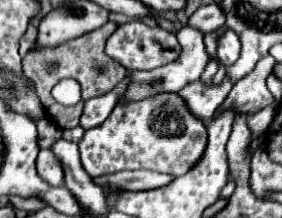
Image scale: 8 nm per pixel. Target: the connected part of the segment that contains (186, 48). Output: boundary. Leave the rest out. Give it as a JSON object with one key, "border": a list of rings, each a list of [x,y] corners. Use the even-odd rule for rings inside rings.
{"border":[[[180,28],[178,32],[178,40],[180,40],[180,46],[182,46],[182,52],[180,52],[180,58],[174,60],[172,64],[164,66],[164,68],[156,68],[156,70],[150,70],[150,72],[130,72],[132,76],[132,84],[128,86],[126,94],[122,96],[120,102],[124,100],[140,100],[144,96],[152,96],[156,92],[178,92],[180,88],[184,88],[184,84],[192,82],[192,80],[198,80],[206,68],[206,64],[212,60],[212,56],[204,50],[204,42],[202,42],[202,36],[200,32],[196,32],[194,28]]]}

